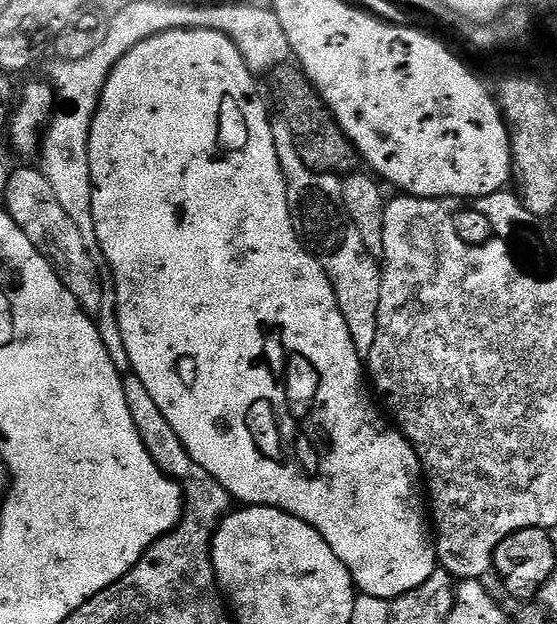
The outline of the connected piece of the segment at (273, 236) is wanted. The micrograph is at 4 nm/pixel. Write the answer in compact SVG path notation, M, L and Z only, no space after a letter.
M176 29L165 31L137 44L117 65L112 68L111 75L103 89L103 97L99 100L99 111L95 113L92 128L95 130L95 139L89 140L89 160L91 161L91 195L93 196L93 220L97 228L97 240L102 261L111 265L115 273L115 314L119 317L119 338L123 341L123 350L131 361L130 369L145 384L149 396L153 396L153 402L157 408L161 408L161 414L177 432L181 444L186 448L187 455L209 476L213 476L224 488L230 492L236 503L248 506L276 506L278 510L289 512L301 520L305 520L318 534L333 548L333 552L349 568L351 579L362 593L374 598L394 600L425 584L429 576L437 568L437 546L433 541L433 530L429 525L428 515L425 513L425 479L423 465L419 462L419 454L415 451L410 440L406 438L402 430L396 428L381 413L380 407L367 399L367 394L359 390L359 381L364 381L365 366L361 361L361 355L353 344L353 336L349 332L349 324L345 324L345 316L339 307L339 297L335 295L335 284L330 274L323 270L318 258L305 248L300 231L297 229L295 219L291 217L291 204L287 199L286 178L283 175L281 164L278 162L277 150L274 148L274 138L271 132L272 115L267 114L267 106L255 87L256 75L248 68L247 62L241 56L241 52L235 47L235 38L230 33L213 30Z

